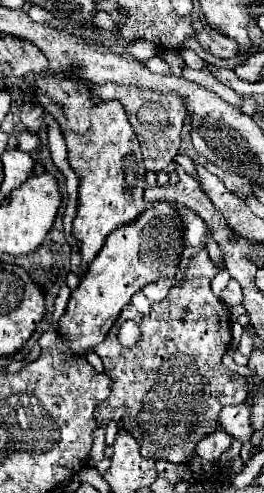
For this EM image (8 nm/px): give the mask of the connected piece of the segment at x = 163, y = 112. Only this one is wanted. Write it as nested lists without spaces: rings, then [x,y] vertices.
[[[110,82],[110,84],[102,84],[102,86],[92,84],[90,100],[94,104],[118,100],[124,106],[128,120],[134,128],[134,134],[140,140],[144,166],[148,170],[164,170],[178,154],[180,130],[182,130],[182,124],[186,118],[186,102],[182,102],[182,98],[178,98],[178,94],[162,94],[156,90],[138,90],[136,86],[122,86],[122,84]]]

